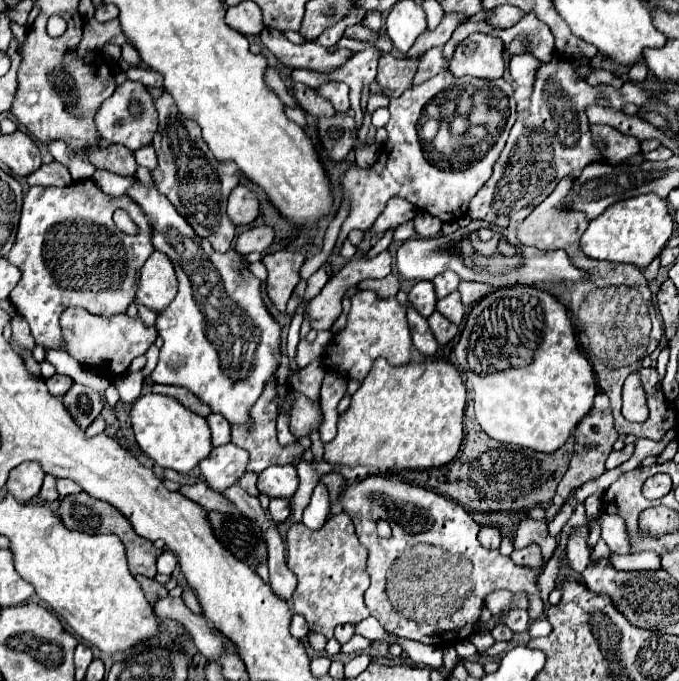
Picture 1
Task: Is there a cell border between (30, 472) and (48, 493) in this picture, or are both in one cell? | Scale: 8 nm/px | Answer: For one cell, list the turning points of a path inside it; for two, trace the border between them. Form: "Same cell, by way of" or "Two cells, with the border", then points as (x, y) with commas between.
Two cells, with the border (36, 500), (37, 496), (40, 494), (44, 477), (48, 475)

